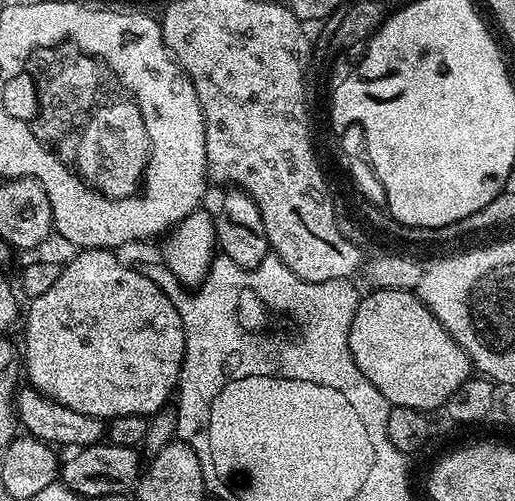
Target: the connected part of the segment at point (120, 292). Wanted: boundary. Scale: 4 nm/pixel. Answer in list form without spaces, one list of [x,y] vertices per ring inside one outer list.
[[[90,248],[77,251],[75,258],[61,267],[61,273],[54,286],[30,300],[26,308],[26,323],[24,328],[24,344],[22,343],[22,356],[26,361],[26,380],[33,388],[37,388],[44,396],[49,396],[54,402],[62,406],[70,406],[70,410],[78,410],[78,414],[90,414],[99,416],[101,420],[108,422],[118,415],[142,415],[151,417],[152,413],[159,412],[165,407],[168,399],[173,399],[180,383],[180,373],[184,371],[184,351],[186,350],[186,334],[184,323],[170,298],[158,285],[150,282],[143,271],[138,267],[131,268],[119,260],[115,251],[107,248]]]

